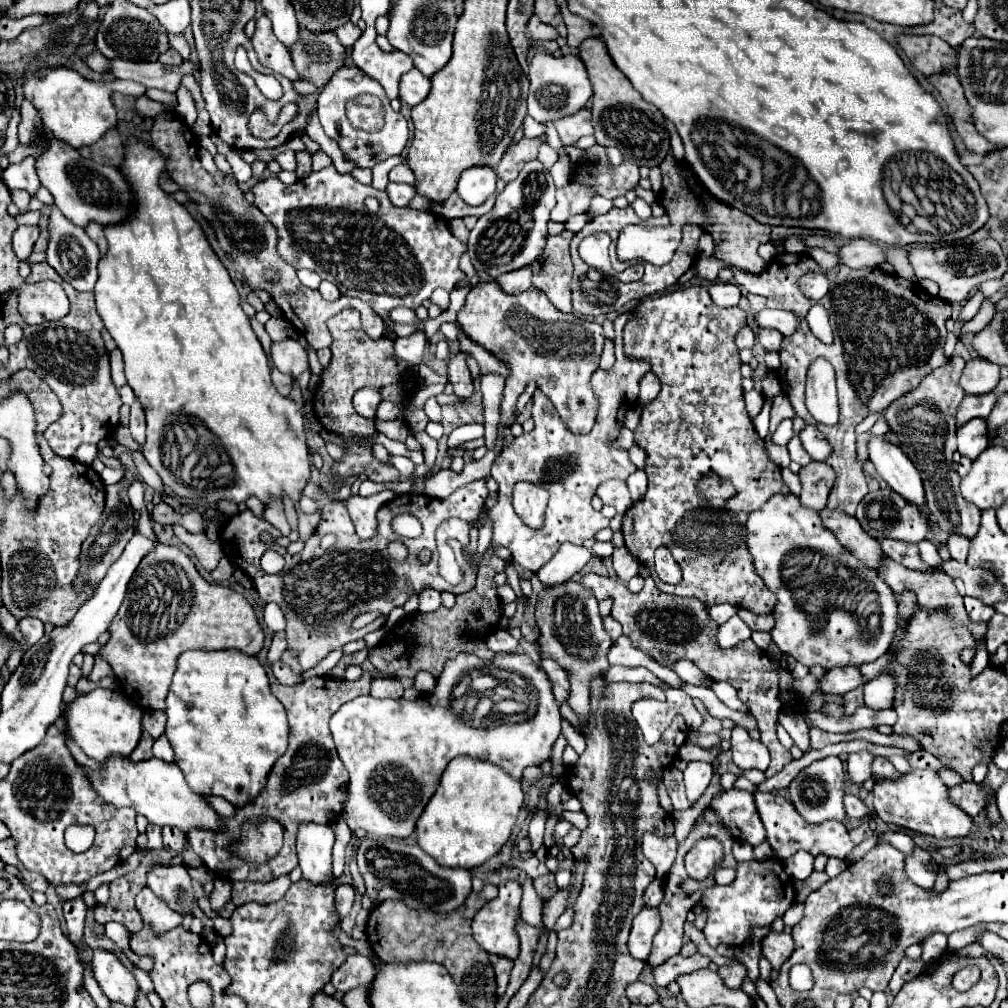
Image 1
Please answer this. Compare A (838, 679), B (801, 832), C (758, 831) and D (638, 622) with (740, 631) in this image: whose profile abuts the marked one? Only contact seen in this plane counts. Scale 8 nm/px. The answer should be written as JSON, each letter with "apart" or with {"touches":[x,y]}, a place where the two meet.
{"A":"apart","B":"apart","C":"apart","D":{"touches":[727,647]}}

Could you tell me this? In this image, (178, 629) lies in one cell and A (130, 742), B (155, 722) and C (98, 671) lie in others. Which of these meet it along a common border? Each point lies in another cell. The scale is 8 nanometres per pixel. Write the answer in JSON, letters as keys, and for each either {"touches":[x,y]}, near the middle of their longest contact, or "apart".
{"A":{"touches":[132,700]},"B":{"touches":[154,709]},"C":{"touches":[107,662]}}

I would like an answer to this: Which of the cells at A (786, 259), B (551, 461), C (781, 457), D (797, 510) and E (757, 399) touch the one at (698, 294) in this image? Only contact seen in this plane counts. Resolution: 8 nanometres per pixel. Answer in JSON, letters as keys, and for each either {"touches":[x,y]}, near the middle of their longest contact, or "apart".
{"A":"apart","B":{"touches":[623,345]},"C":{"touches":[770,457]},"D":{"touches":[756,570]},"E":{"touches":[745,406]}}

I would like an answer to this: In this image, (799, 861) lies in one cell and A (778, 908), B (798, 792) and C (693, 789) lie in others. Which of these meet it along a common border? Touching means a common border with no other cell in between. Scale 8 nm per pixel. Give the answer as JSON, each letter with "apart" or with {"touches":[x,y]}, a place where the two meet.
{"A":{"touches":[785,871]},"B":"apart","C":"apart"}

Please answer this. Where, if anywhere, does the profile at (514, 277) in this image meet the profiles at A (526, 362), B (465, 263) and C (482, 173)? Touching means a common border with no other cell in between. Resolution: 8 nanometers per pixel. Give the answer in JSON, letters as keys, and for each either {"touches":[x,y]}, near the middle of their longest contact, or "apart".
{"A":{"touches":[507,291]},"B":"apart","C":"apart"}

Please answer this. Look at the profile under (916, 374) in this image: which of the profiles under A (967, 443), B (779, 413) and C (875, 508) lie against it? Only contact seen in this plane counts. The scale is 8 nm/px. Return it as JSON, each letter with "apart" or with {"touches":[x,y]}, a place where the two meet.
{"A":"apart","B":{"touches":[789,402]},"C":{"touches":[860,502]}}

